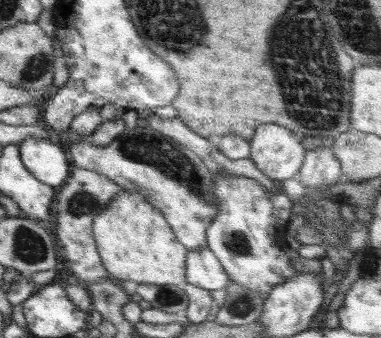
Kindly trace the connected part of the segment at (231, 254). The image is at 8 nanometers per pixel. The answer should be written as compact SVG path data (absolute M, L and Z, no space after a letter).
M218 176L212 180L213 193L217 201L217 214L206 230L208 249L213 252L215 258L221 262L223 270L231 281L242 284L247 291L266 295L276 284L284 283L286 280L299 276L291 265L293 253L285 248L282 236L285 226L291 218L292 203L283 192L273 194L267 192L258 180L243 176Z

